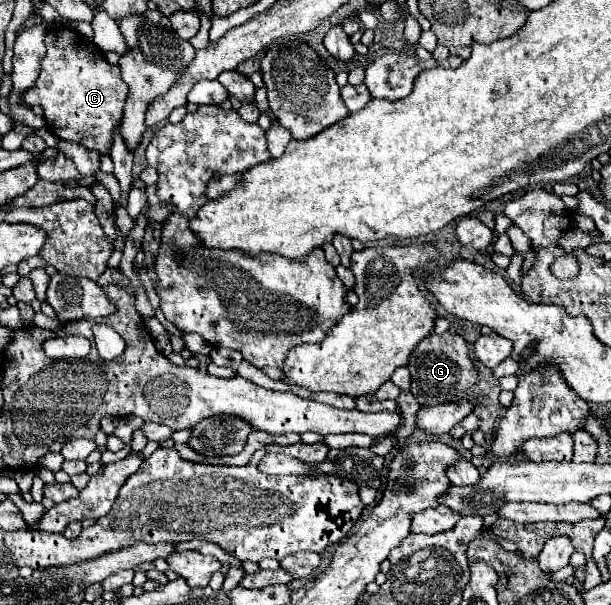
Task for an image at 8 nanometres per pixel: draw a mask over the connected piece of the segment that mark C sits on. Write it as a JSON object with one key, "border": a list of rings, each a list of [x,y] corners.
{"border":[[[49,29],[45,37],[47,55],[41,61],[41,73],[33,85],[33,89],[27,89],[23,93],[23,103],[27,107],[41,105],[45,111],[45,121],[51,133],[55,133],[63,141],[75,141],[81,143],[87,149],[97,149],[103,155],[107,155],[113,147],[113,131],[119,125],[123,117],[123,103],[127,95],[125,81],[119,75],[119,67],[105,61],[105,55],[97,45],[89,43],[81,33],[75,33],[73,29]]]}

